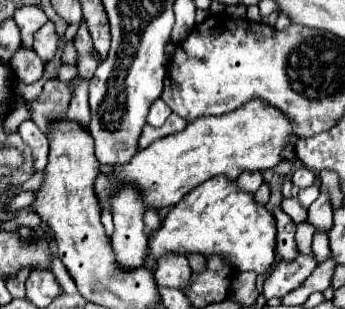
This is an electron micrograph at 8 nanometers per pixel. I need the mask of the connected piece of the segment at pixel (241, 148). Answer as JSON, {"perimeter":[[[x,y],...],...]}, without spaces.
{"perimeter":[[[255,98],[231,114],[189,122],[183,132],[165,136],[147,150],[139,150],[127,166],[115,168],[115,178],[139,186],[145,196],[145,208],[173,206],[213,176],[223,174],[229,182],[235,182],[241,172],[275,168],[283,162],[283,150],[295,144],[295,128],[297,124],[291,122],[289,116]]]}

